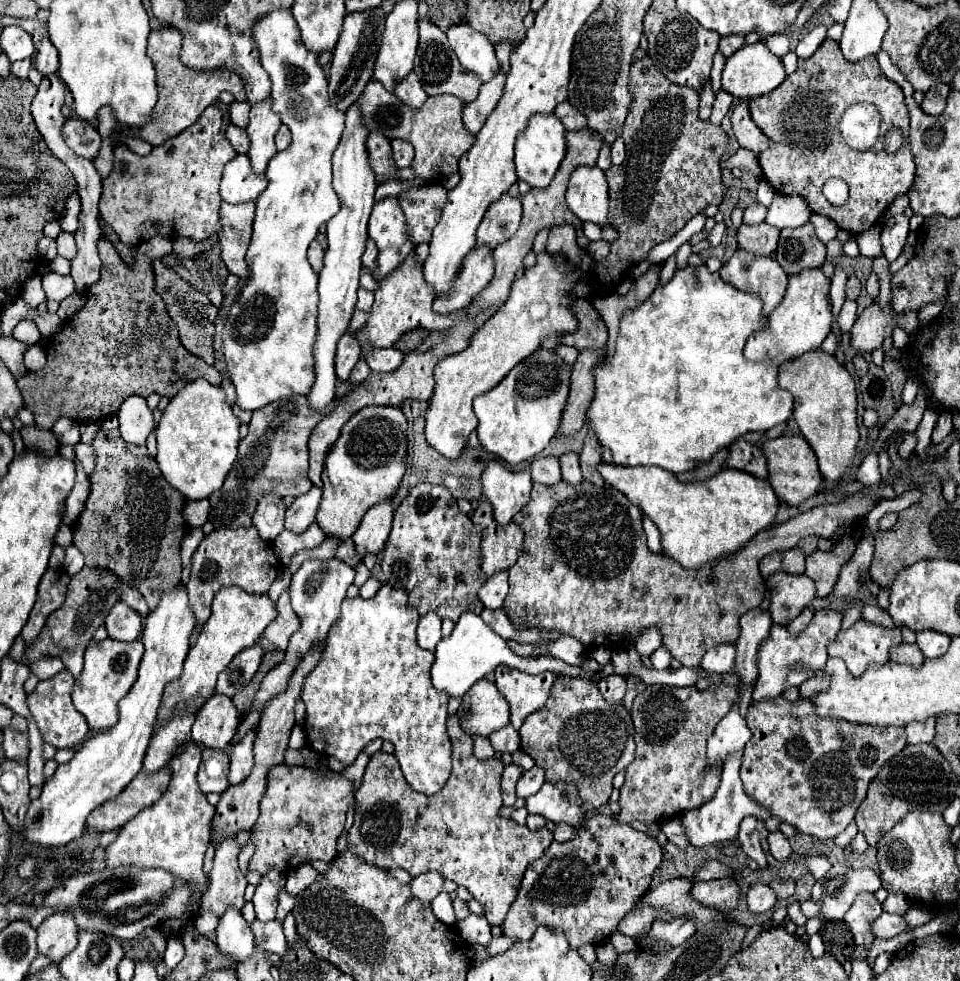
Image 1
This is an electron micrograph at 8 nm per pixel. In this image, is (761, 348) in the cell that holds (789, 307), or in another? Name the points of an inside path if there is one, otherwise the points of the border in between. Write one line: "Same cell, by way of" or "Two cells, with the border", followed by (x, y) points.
Same cell, by way of (777, 331)

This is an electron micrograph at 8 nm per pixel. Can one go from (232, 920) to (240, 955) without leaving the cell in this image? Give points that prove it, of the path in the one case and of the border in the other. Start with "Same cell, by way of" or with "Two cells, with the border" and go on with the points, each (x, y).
Same cell, by way of (236, 938)

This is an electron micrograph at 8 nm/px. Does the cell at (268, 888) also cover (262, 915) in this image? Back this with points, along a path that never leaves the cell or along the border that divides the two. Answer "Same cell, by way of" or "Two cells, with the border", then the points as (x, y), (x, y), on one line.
Same cell, by way of (265, 902)

